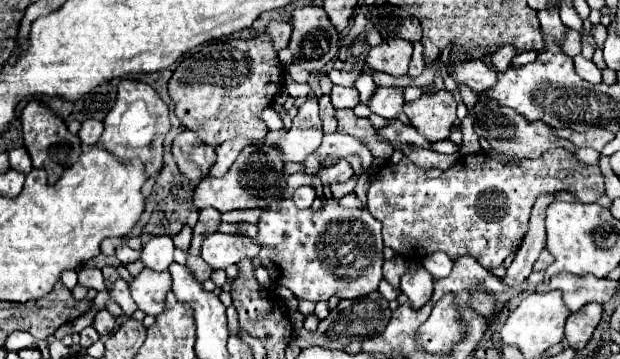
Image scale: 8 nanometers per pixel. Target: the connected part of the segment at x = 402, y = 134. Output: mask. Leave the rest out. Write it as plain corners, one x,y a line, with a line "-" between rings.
390,121
390,125
386,125
384,129
378,131
378,135
380,135
380,139
390,141
396,149
400,149
402,143
414,143
424,149
429,149
431,145
428,141
424,141
422,135
418,135
414,125
410,125
410,123
406,125
402,121

